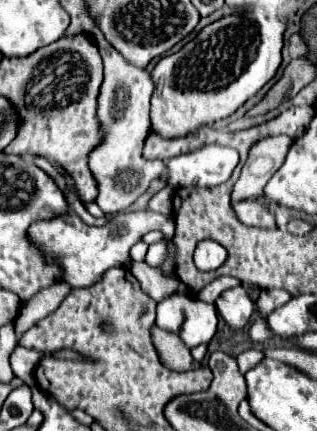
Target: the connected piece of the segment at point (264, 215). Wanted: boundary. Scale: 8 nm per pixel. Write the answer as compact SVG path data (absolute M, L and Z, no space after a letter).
M237 202L233 208L235 216L239 222L243 222L245 226L257 226L257 228L277 228L273 216L261 208L255 202Z

